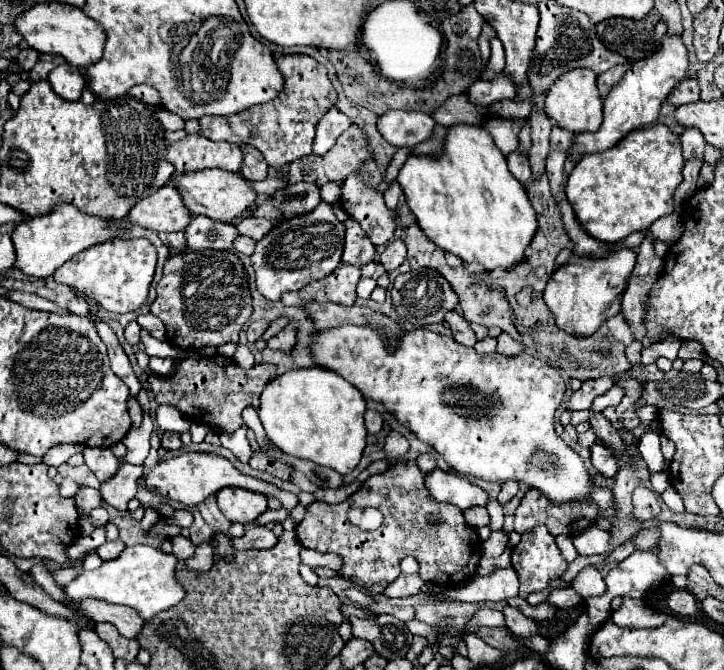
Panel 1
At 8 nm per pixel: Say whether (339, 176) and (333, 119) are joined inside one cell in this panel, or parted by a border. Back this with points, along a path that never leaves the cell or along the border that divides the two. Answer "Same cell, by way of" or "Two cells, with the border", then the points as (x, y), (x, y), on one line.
Two cells, with the border (322, 156), (333, 147), (336, 140), (349, 129), (352, 123)

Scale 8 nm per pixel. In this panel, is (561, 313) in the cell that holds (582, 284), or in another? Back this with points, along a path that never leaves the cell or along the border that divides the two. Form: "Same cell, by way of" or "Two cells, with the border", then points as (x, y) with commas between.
Same cell, by way of (576, 311)

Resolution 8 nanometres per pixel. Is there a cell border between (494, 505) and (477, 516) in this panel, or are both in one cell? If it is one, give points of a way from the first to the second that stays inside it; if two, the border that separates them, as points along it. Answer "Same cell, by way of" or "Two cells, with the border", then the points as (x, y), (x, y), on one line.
Two cells, with the border (486, 507), (491, 518), (491, 524), (489, 526), (489, 529)

